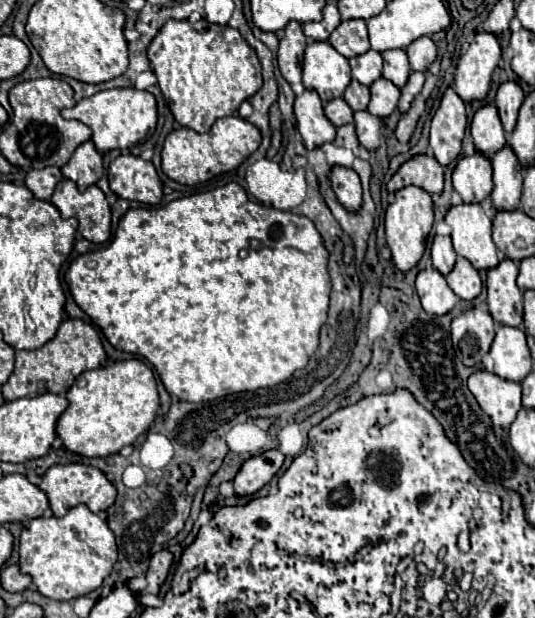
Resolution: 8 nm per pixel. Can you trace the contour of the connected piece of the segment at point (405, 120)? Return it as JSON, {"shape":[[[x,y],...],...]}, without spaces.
{"shape":[[[417,97],[417,101],[413,101],[411,109],[399,119],[397,123],[397,129],[395,129],[395,137],[401,141],[401,143],[407,143],[417,127],[417,121],[419,117],[425,113],[425,99],[423,97]]]}

